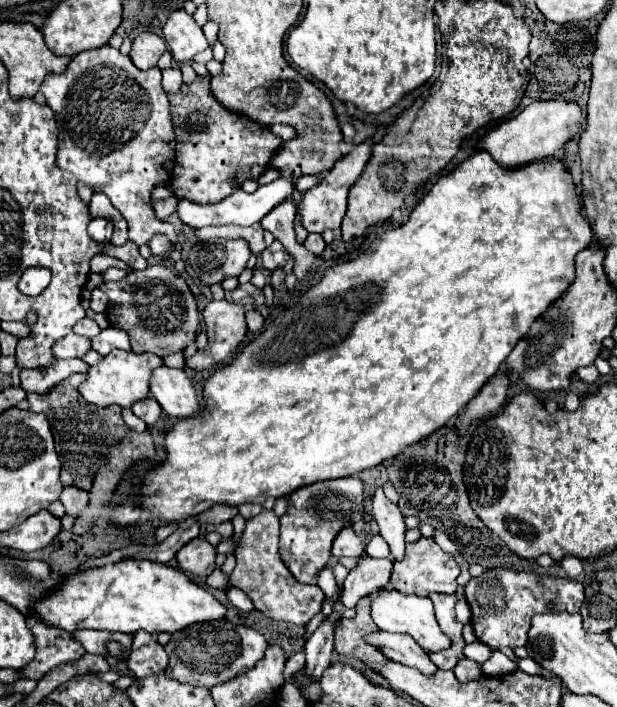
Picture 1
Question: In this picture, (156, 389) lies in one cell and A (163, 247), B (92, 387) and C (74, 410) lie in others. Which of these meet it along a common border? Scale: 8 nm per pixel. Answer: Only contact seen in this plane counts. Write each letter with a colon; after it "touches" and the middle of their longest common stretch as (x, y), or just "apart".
A: apart
B: touches (150, 376)
C: apart

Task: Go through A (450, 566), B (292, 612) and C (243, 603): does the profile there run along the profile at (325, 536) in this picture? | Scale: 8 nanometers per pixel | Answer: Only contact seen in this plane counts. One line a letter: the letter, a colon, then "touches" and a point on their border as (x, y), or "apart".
A: apart
B: touches (283, 561)
C: apart

